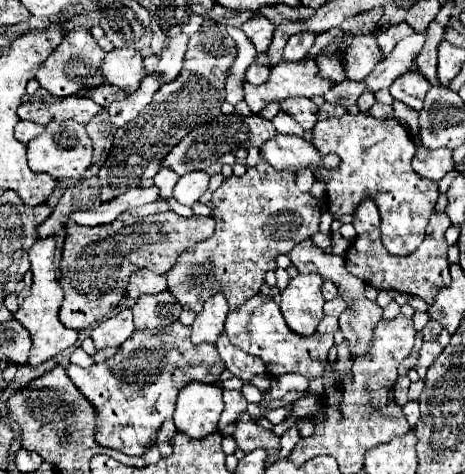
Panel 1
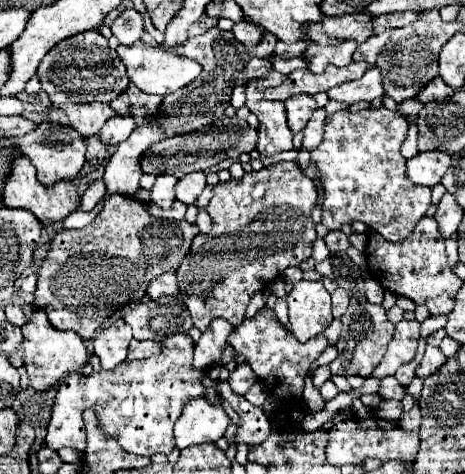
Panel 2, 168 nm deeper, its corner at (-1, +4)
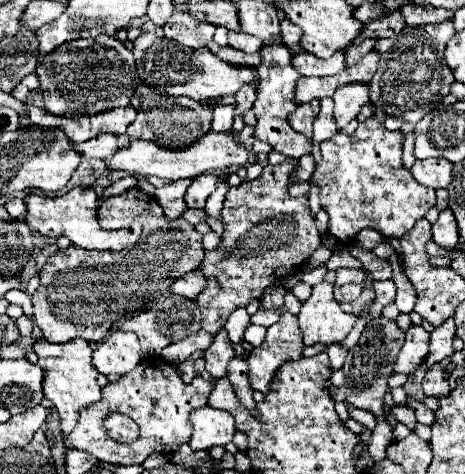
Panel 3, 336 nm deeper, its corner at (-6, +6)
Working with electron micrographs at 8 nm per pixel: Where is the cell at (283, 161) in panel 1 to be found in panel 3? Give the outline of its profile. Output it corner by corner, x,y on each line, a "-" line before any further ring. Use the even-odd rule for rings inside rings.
265,44
261,50
263,62
257,66
261,82
257,86
257,100
253,102
253,112
257,116
255,138
271,144
273,150
287,154
291,158
301,158
305,152
311,152
311,142
299,132
295,132
287,120
287,116
295,110
293,102
293,86
299,80
299,72
291,66
291,52
287,46
281,44

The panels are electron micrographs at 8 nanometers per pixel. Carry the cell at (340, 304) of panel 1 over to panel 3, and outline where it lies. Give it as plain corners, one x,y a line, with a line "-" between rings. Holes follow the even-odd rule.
347,284
347,286
335,286
335,300
337,302
355,302
361,294
359,284

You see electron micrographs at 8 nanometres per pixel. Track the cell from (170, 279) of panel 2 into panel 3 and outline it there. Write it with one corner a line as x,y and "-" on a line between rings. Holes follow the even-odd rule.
199,270
195,272
187,272
185,276
177,278
173,284
171,284
171,292
179,294
179,296
185,296
189,300
193,300
203,288
203,274

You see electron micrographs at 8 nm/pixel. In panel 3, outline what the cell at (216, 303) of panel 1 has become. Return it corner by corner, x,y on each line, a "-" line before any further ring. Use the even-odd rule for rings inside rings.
221,328
211,346
203,352
203,360
205,360
205,370
213,376
213,378
221,378
227,374
227,364
231,362
231,358
235,356
235,350
233,350
233,344
227,336
227,330

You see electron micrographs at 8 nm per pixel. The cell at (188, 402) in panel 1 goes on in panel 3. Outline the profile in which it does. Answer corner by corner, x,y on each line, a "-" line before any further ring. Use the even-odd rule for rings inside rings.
211,406
197,408
189,418
193,426
193,436
189,446
193,450
209,450
213,446
225,446
235,434
235,420
225,410
215,410

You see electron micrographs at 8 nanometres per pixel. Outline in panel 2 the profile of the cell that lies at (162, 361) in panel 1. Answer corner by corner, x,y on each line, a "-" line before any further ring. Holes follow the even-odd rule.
176,334
164,340
162,354
146,360
122,362
116,370
94,372
92,376
66,376
58,388
52,408
46,434
48,448
60,450
68,446
83,452
86,440
83,412
86,408
92,408
98,414
102,428
108,434
116,434
126,452
138,456
152,456
156,452
170,454
176,448
172,428
182,414
182,406
188,402
188,398
202,398
206,392
200,382
204,372
192,366
192,350
194,344
190,336

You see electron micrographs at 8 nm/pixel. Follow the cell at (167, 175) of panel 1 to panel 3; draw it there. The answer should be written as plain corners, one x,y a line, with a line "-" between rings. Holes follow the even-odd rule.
175,180
175,182
169,182
161,188
157,188
153,198
163,208
163,214
167,216
167,220
177,220
181,216
181,212
187,208
183,194
189,188
189,184
191,184
191,180

